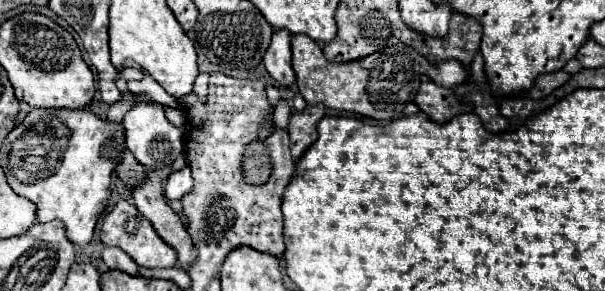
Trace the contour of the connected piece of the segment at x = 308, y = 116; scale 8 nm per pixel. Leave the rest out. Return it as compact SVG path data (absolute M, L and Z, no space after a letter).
M314 104L314 106L306 106L302 112L294 112L290 116L290 124L288 124L288 132L290 132L290 150L294 160L298 160L302 156L302 152L316 142L318 132L316 132L316 124L318 120L326 114L326 106L324 104Z

